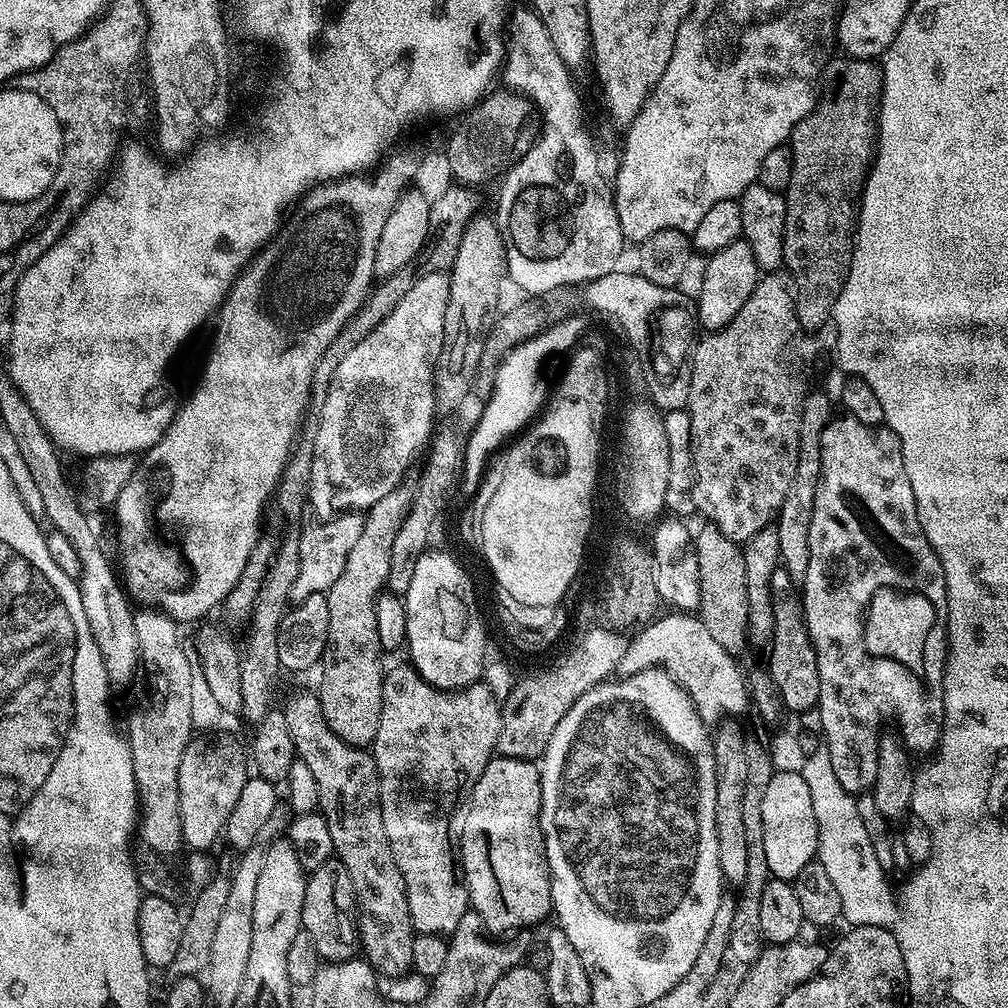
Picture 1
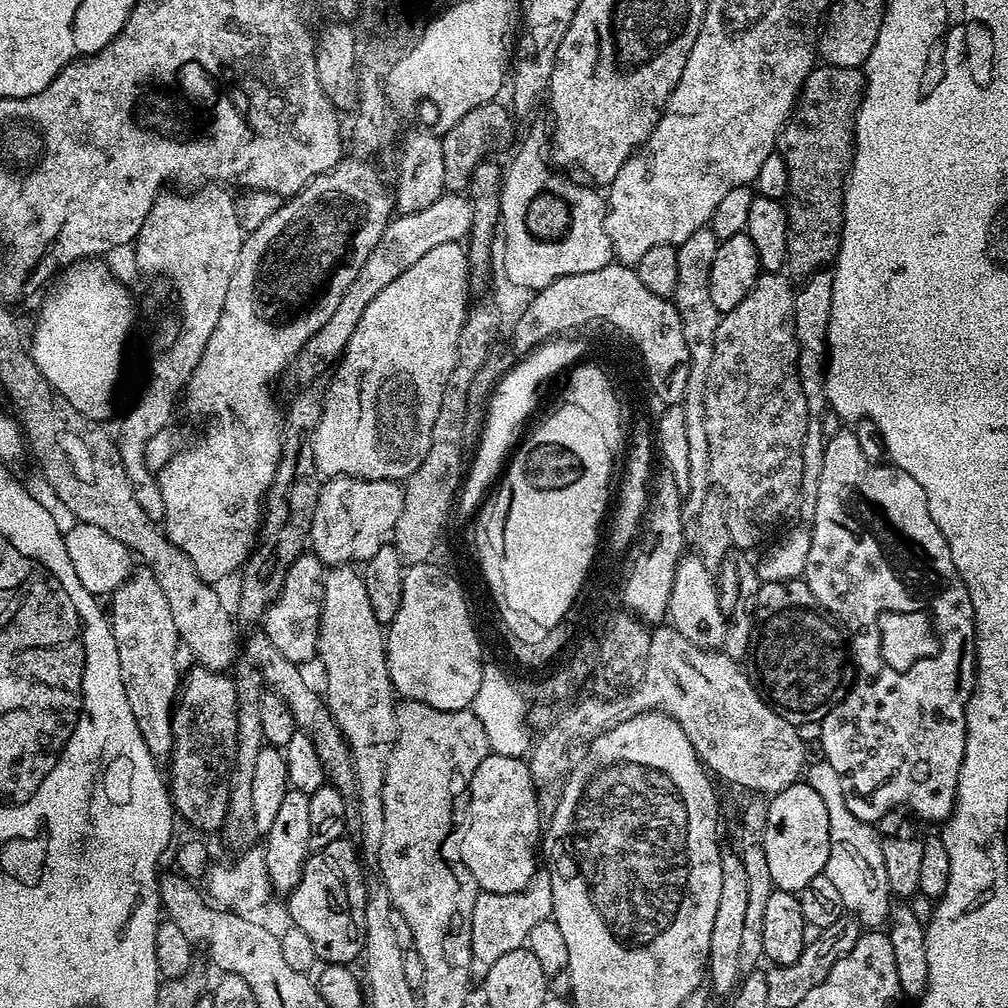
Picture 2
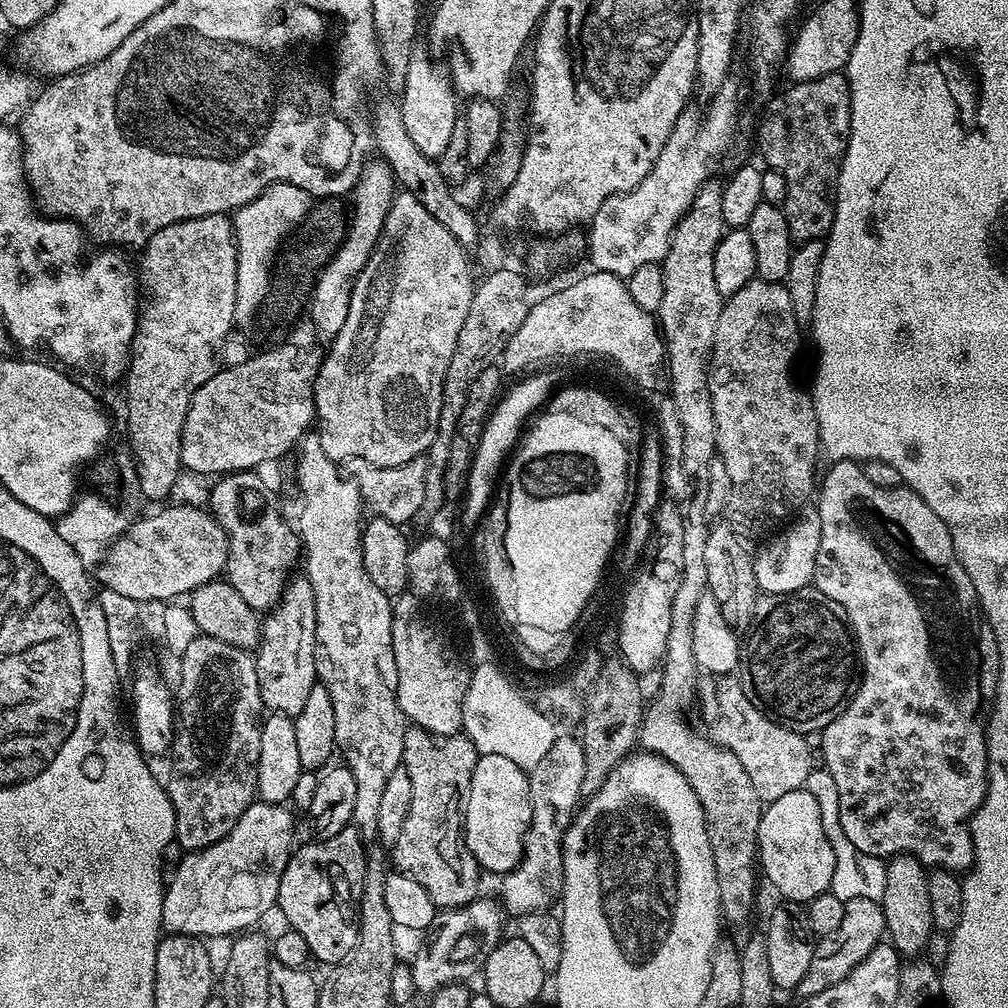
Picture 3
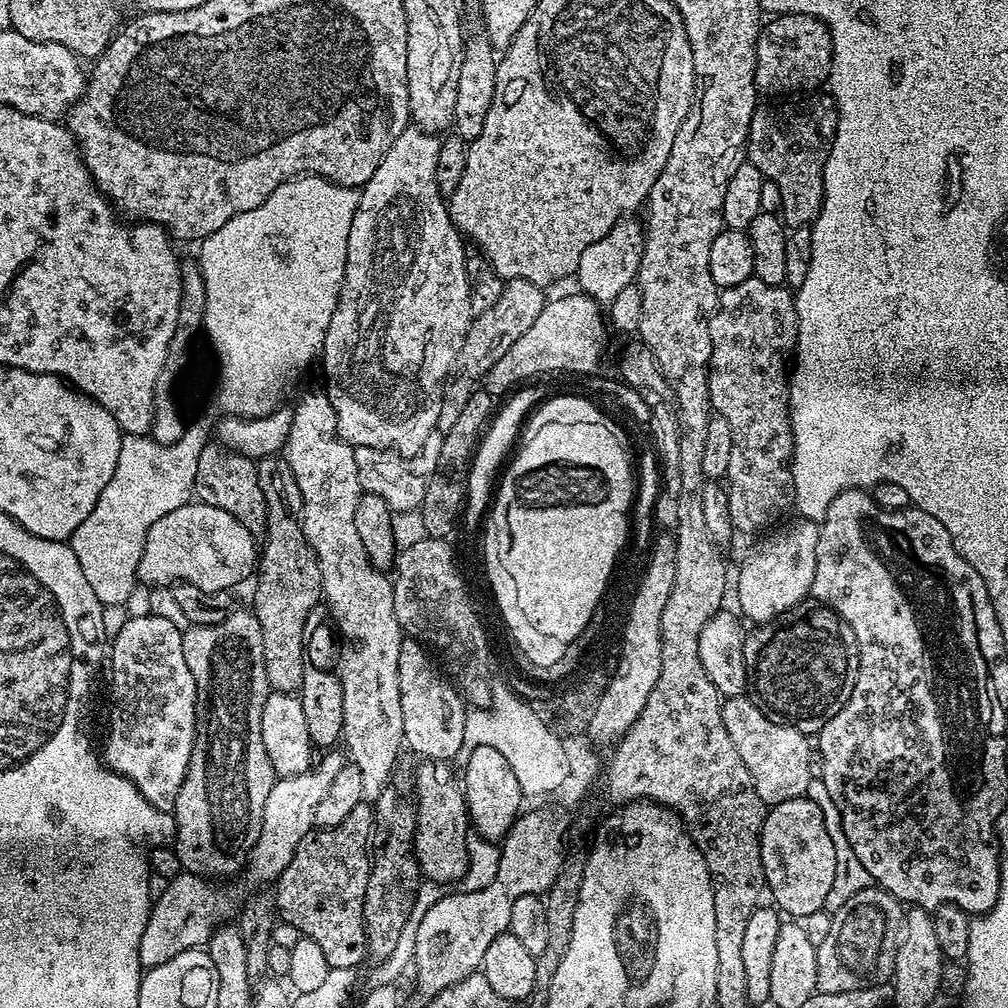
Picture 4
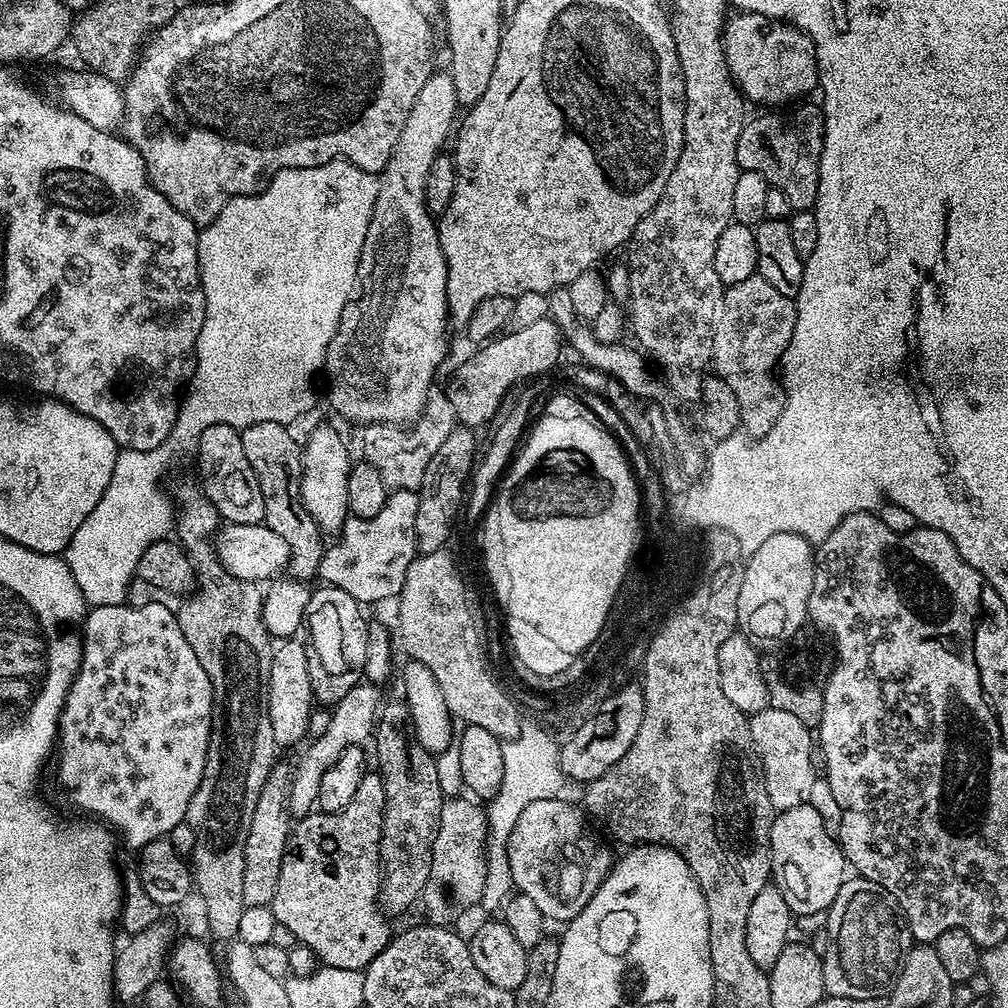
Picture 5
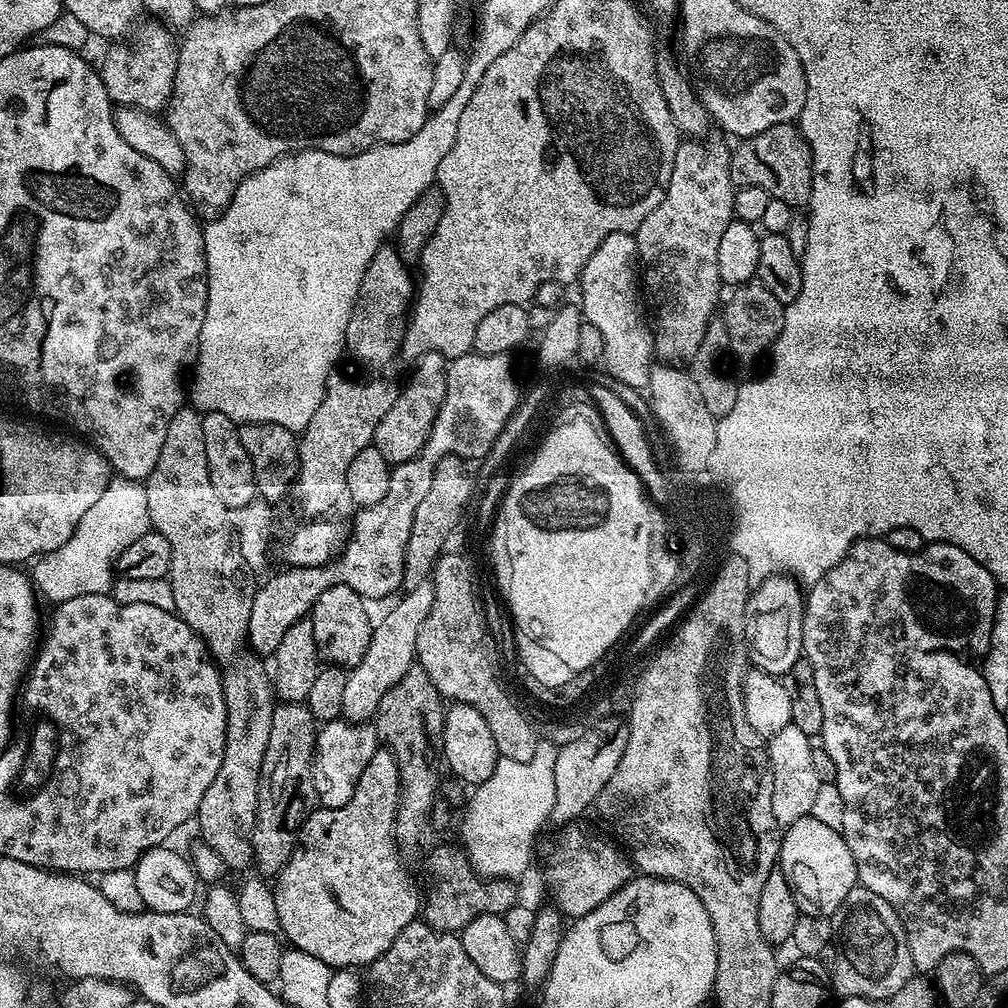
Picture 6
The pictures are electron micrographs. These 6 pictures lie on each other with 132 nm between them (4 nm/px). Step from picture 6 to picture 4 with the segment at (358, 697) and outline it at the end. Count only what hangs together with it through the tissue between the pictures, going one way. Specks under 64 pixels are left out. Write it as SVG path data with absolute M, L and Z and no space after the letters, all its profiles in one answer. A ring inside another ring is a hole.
M328 750L324 756L315 761L312 767L297 776L285 776L277 779L276 784L270 790L266 798L266 810L262 810L262 830L258 834L258 842L254 842L251 852L248 853L248 863L246 865L246 876L256 883L256 886L264 886L269 882L280 879L282 870L290 866L290 858L294 858L294 850L306 834L313 831L316 823L316 811L326 798L326 793L330 790L330 785L334 783L334 778L338 775L338 770L346 763L346 756L343 751Z

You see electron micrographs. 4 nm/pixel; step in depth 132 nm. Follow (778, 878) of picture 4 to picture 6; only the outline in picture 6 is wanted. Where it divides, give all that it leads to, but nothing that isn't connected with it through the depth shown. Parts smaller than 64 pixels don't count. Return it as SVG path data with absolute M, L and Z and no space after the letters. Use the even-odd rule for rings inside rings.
M806 815L787 825L780 838L778 871L790 882L801 913L831 918L846 902L846 894L858 887L856 859L850 854L839 828L825 826L818 818Z

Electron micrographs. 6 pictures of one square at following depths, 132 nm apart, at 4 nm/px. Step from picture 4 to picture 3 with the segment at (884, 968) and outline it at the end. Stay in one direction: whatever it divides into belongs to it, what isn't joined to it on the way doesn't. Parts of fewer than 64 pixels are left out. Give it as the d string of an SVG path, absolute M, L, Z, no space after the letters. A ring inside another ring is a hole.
M854 898L847 901L844 906L842 926L838 926L834 934L821 936L816 940L814 958L810 958L810 970L806 970L806 978L798 982L794 990L795 995L807 998L814 994L822 994L822 990L830 990L830 986L842 982L842 978L846 978L846 974L850 974L850 970L854 970L877 944L881 943L885 932L880 901L870 898Z

